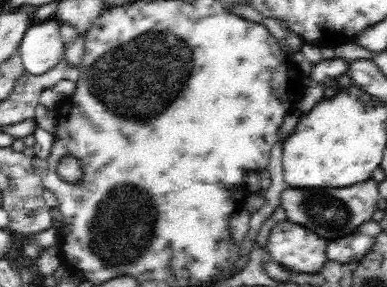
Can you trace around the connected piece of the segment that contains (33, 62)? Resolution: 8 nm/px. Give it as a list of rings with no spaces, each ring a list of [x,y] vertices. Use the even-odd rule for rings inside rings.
[[[50,17],[33,21],[25,31],[16,53],[25,71],[40,75],[59,63],[65,53],[65,43],[60,36],[61,25],[57,17]]]

